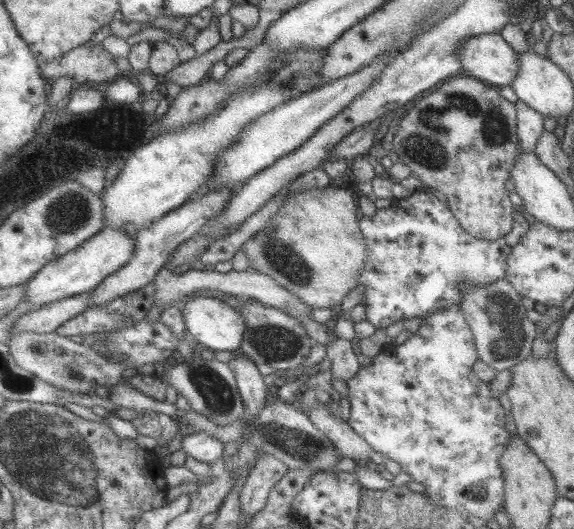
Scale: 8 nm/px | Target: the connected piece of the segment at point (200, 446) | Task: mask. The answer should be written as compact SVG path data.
M197 432L187 435L182 440L181 450L186 455L193 456L195 460L203 461L210 464L223 460L225 454L225 444L211 434L205 432Z

